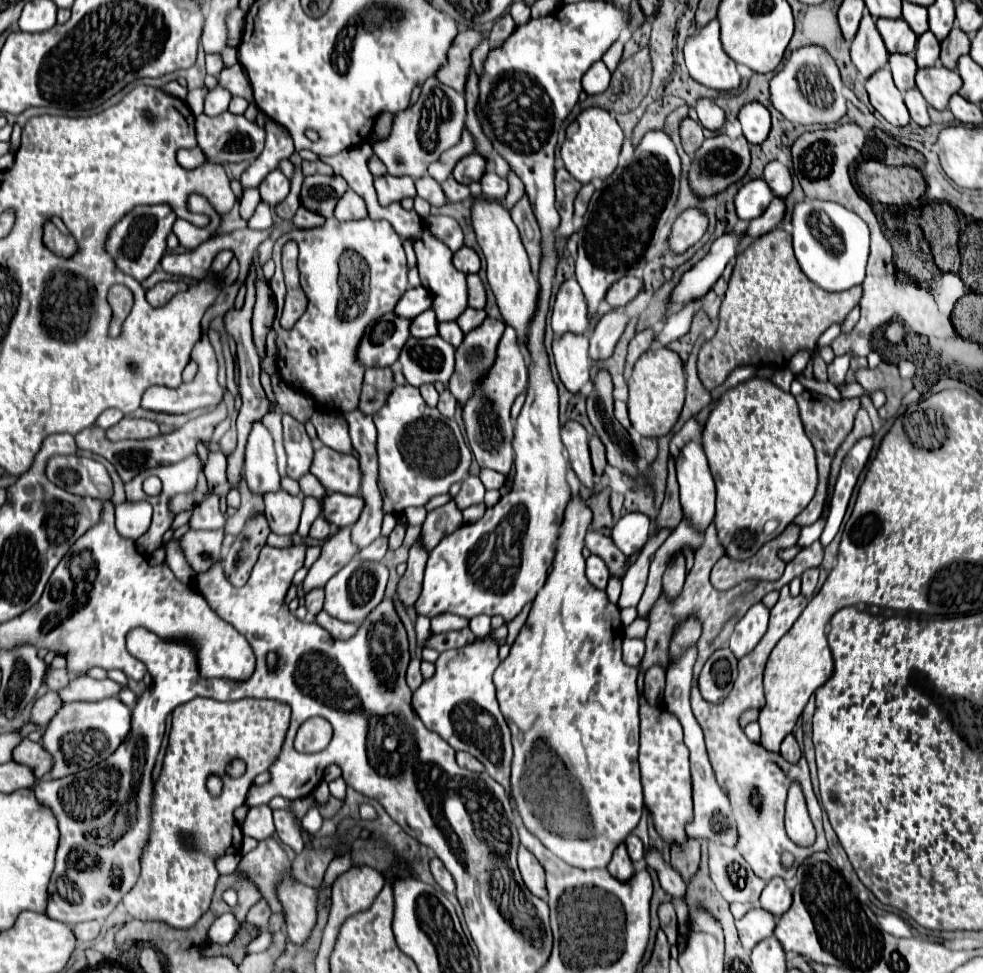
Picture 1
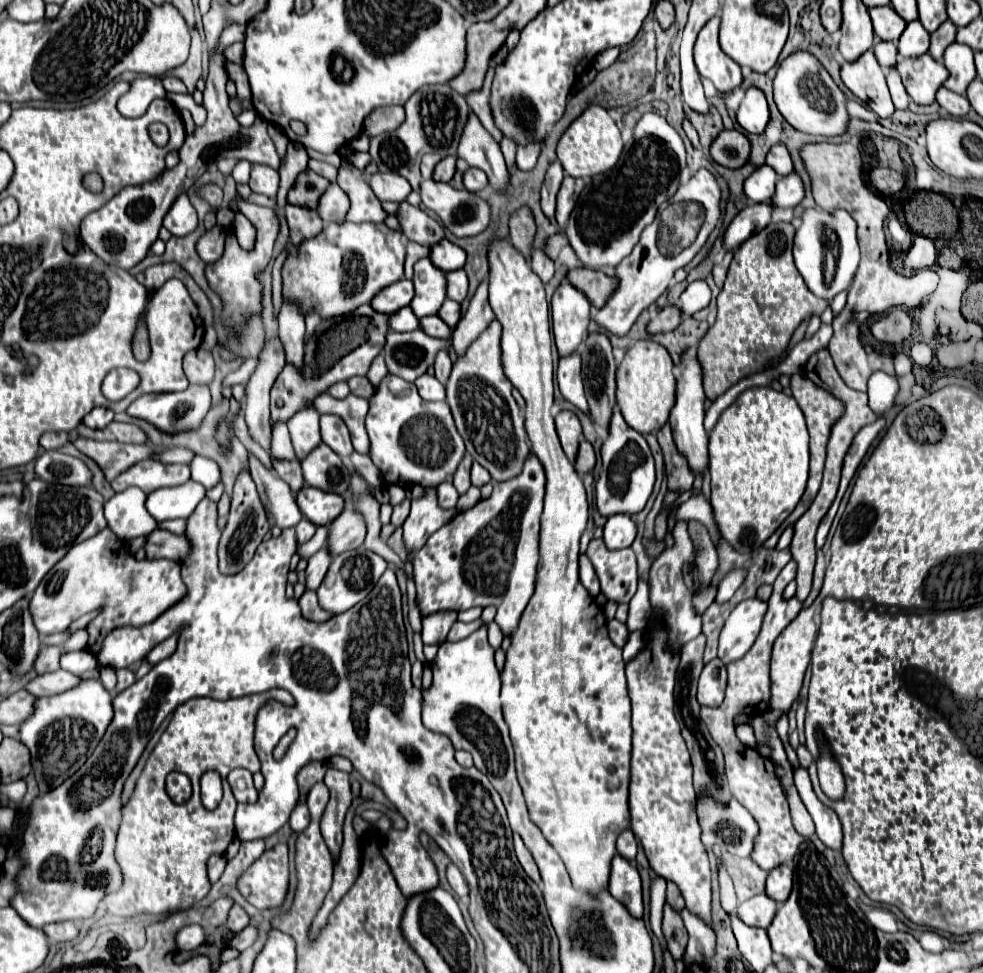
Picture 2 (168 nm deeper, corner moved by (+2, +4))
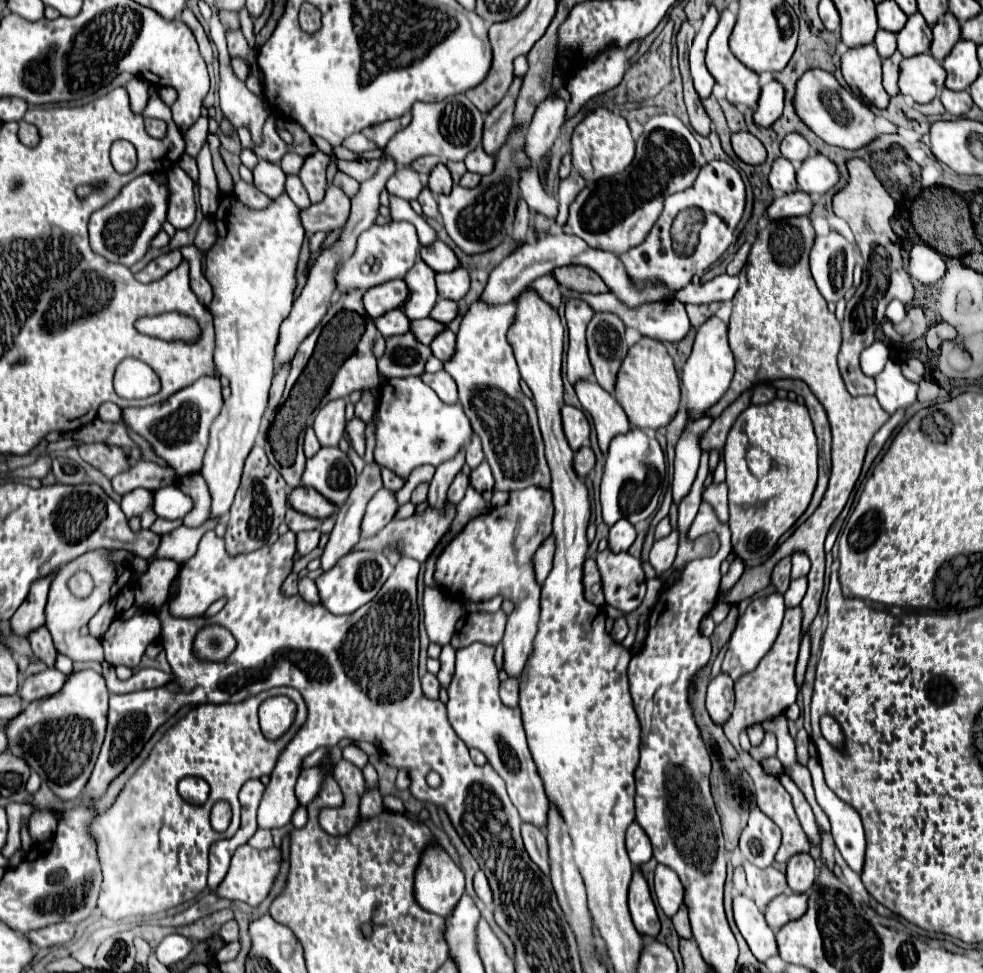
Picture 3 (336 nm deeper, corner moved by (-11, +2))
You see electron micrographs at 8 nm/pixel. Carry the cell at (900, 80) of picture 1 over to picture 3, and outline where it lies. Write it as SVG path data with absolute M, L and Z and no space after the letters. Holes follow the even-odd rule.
M879 30L877 36L875 36L875 48L877 48L877 52L879 52L881 58L893 56L893 52L897 50L897 38L895 38L895 34Z

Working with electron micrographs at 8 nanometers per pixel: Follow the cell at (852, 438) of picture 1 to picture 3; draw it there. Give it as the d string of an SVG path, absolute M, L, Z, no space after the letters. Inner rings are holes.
M807 216L783 218L769 222L759 230L757 242L753 244L747 264L739 274L739 290L733 298L733 312L729 322L729 346L735 354L735 376L723 398L709 410L709 416L717 418L731 402L735 402L745 390L759 382L773 382L779 378L801 378L809 384L813 394L821 400L833 432L833 468L829 488L819 508L809 516L765 563L757 568L745 568L741 580L719 596L721 602L737 604L743 598L757 594L769 586L774 566L785 556L805 552L811 560L809 588L801 602L803 608L803 632L811 626L819 610L825 574L825 536L831 524L845 508L849 494L861 474L865 450L873 434L889 420L889 414L881 408L875 396L855 398L847 392L837 366L837 354L841 346L841 324L827 310L827 302L821 300L813 276L809 272L809 248L813 246L813 226Z

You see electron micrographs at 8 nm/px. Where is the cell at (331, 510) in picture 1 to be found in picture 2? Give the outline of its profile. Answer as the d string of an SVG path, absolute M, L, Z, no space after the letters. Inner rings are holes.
M304 486L296 494L296 504L304 518L308 518L316 526L330 524L342 510L344 510L344 498L338 494L324 494L322 490L314 490Z

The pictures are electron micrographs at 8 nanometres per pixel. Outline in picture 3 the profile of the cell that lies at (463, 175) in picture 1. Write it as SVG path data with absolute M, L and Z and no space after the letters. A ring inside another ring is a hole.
M437 164L429 176L429 188L435 192L435 194L445 194L445 192L451 192L451 172L445 164Z

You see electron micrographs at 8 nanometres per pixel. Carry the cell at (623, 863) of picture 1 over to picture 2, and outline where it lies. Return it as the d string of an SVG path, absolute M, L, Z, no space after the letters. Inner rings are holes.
M618 854L612 860L612 876L608 890L634 918L642 918L640 874L632 862Z

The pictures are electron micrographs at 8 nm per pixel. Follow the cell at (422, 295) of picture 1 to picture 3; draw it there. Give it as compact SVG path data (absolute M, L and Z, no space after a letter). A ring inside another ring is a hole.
M389 280L389 284L381 284L381 286L365 292L363 304L365 304L365 310L369 312L369 316L379 318L389 310L401 308L407 298L409 298L409 288L407 288L405 280Z

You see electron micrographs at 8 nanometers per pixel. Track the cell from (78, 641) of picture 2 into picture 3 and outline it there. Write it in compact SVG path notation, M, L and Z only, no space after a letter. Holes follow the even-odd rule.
M111 600L109 604L105 604L105 606L91 618L91 622L89 622L89 634L95 636L95 638L103 638L105 632L107 632L107 628L109 628L109 624L113 622L115 616L117 616L117 612L115 612L115 600Z

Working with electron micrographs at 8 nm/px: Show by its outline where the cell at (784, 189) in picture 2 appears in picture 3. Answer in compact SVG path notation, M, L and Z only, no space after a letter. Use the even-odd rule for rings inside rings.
M809 156L797 170L797 184L809 196L821 196L833 188L839 180L839 172L825 156Z

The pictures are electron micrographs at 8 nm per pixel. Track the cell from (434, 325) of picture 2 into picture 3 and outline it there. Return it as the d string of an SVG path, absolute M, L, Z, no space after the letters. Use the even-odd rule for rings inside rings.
M425 318L425 320L413 320L411 322L413 324L413 334L417 336L417 340L421 340L423 344L431 344L433 342L433 338L437 336L437 334L441 334L447 326L445 324L441 324L441 322L437 322L437 320L431 320L431 318Z

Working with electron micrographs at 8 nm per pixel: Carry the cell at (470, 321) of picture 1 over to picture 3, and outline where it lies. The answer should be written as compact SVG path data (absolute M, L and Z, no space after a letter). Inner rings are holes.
M437 300L433 312L431 312L431 318L435 318L437 322L443 322L443 324L449 324L455 316L457 316L459 308L457 308L457 302L453 300Z

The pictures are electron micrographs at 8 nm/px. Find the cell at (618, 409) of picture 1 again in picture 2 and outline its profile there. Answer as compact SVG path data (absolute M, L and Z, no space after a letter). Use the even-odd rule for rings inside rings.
M620 412L612 414L610 426L608 426L608 438L604 440L600 448L602 456L602 470L596 480L596 508L602 516L614 516L614 514L638 514L654 488L654 458L650 454L650 448L644 440L644 436L636 430L632 430Z

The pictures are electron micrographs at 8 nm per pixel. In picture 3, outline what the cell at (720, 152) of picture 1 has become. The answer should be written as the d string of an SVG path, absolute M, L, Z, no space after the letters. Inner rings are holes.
M749 132L733 134L731 144L733 144L733 150L735 150L737 158L745 164L763 164L765 158L767 158L765 146Z

